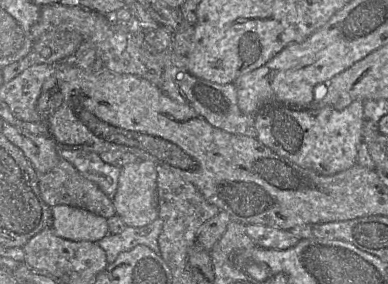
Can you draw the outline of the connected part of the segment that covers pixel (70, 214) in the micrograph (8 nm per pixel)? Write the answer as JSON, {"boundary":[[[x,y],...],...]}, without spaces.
{"boundary":[[[58,205],[51,207],[52,231],[71,241],[98,242],[109,233],[107,219],[82,208]]]}

